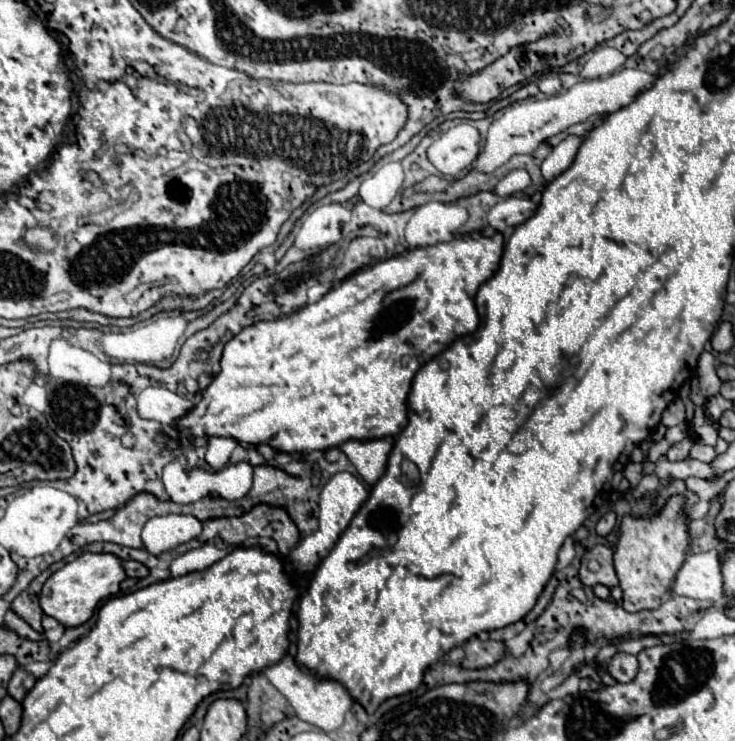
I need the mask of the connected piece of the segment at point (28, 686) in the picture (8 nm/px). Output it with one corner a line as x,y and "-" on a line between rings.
18,668
18,670
12,674
12,680
10,680
10,684
8,684
8,694
10,694
14,700
22,702
24,696
32,690
34,682
36,682
36,680
34,680
30,674
26,674
24,670

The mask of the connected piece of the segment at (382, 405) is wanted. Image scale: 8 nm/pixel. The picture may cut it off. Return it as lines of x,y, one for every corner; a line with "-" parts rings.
496,232
494,236
486,238
472,238
472,236
460,236
460,238
452,238
450,242
440,242
436,246
426,246
426,248
414,248
408,250
406,256
396,256
390,260
382,260
376,262
372,268
364,270
364,272
356,272
350,278
346,278
340,286
332,288
326,296
322,296
318,302
308,304
304,308
300,308
298,312
292,312
280,320
272,320
272,322
258,322
250,328
244,328
238,336
234,336
226,346
224,346
224,354
222,354
222,370
218,376
212,378
210,386
206,390
200,392
200,400
196,402
196,406
182,418
178,420
176,428
180,432
180,436
230,436
236,438
238,442
246,442
252,446
258,444
270,444
280,452
314,452
314,450
328,450
334,446
342,446
348,440
368,440
368,438
394,438
404,430
404,424
408,424
408,392
412,388
412,378
418,372
418,368
428,362
432,356
436,356
438,352
446,350
454,340
458,340
460,336
472,334
478,324
480,324
480,316
476,312
476,292
480,288
480,284
484,284
484,280
492,278
498,270
500,264
500,256
502,256
502,248
504,248
504,236
500,232

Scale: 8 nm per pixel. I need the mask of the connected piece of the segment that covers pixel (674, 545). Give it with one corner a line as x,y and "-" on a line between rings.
672,496
664,510
654,518
636,520
624,516
622,520
620,540
614,552
614,568
616,576
620,576
620,588
624,592
622,606
628,612
658,608
688,554
688,526
680,514
682,502
682,496

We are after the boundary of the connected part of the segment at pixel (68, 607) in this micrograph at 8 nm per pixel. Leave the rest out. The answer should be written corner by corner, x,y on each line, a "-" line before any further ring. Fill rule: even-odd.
84,552
46,580
40,594
40,608
46,616
56,618
64,628
76,628
94,614
94,608
104,598
112,598
120,590
124,578
124,568
116,556

